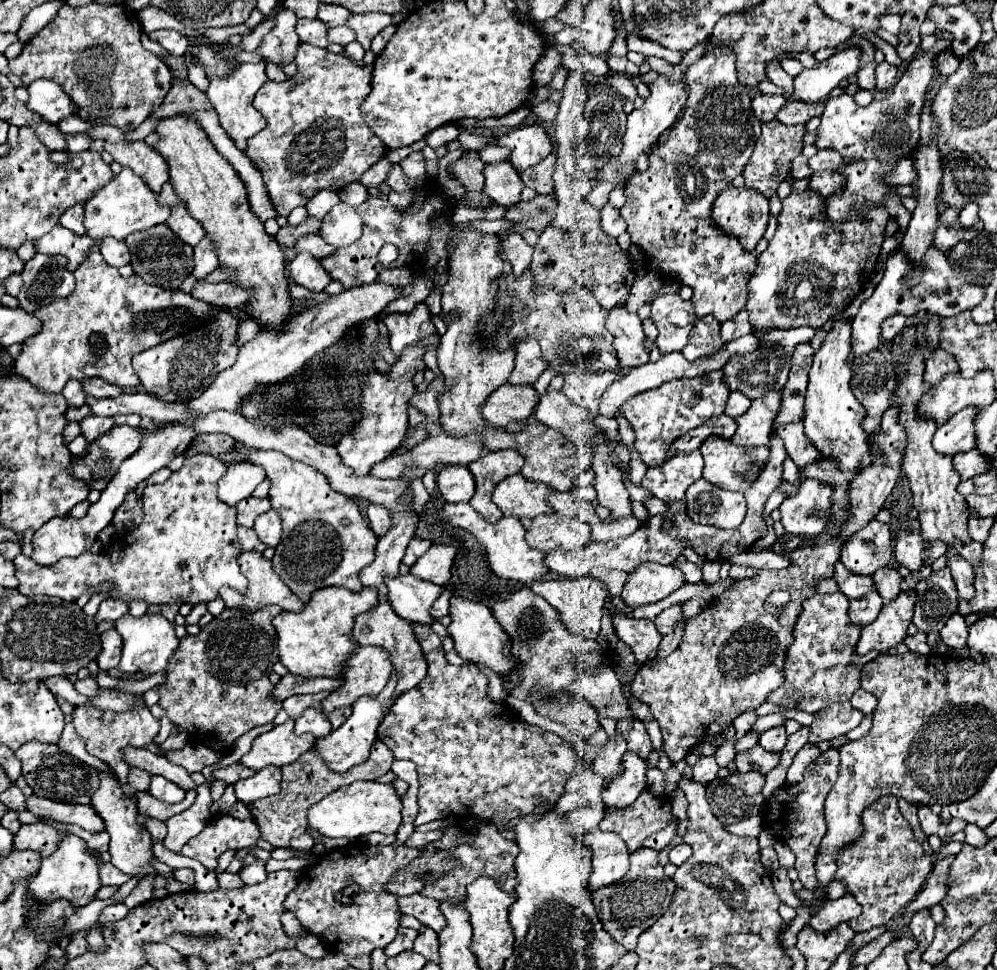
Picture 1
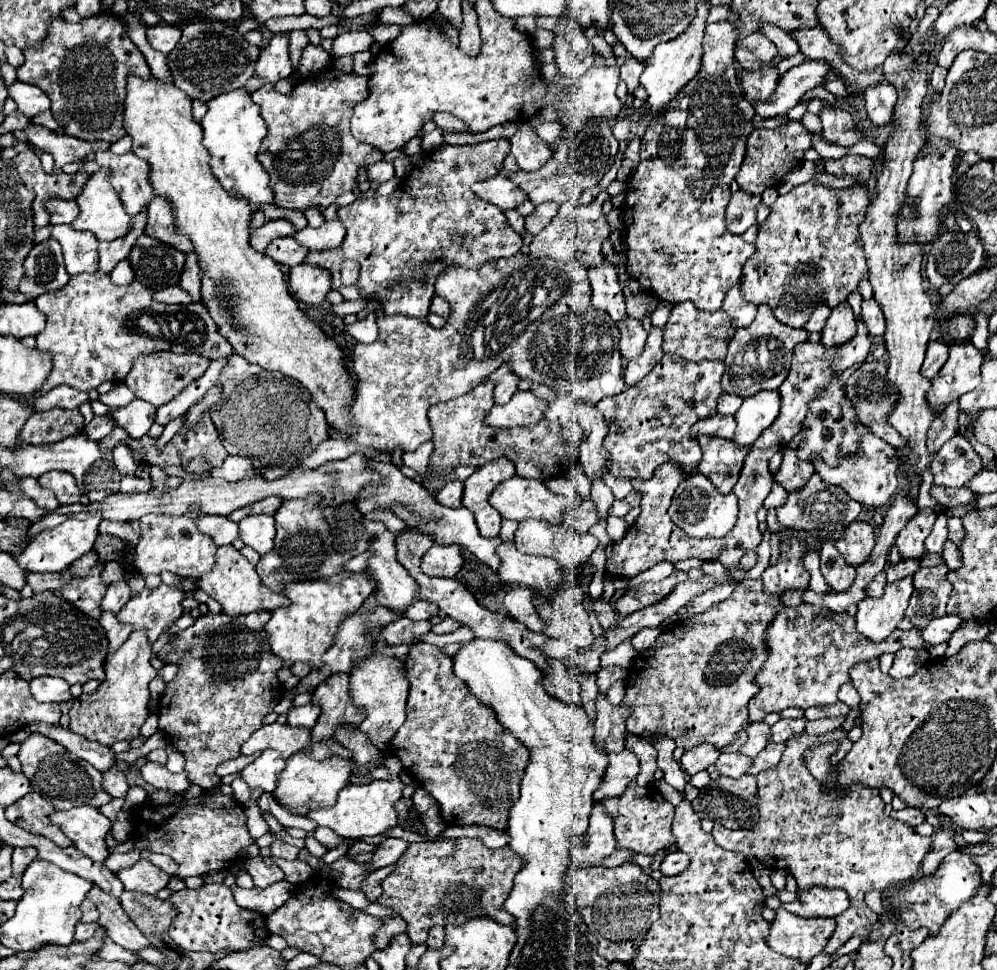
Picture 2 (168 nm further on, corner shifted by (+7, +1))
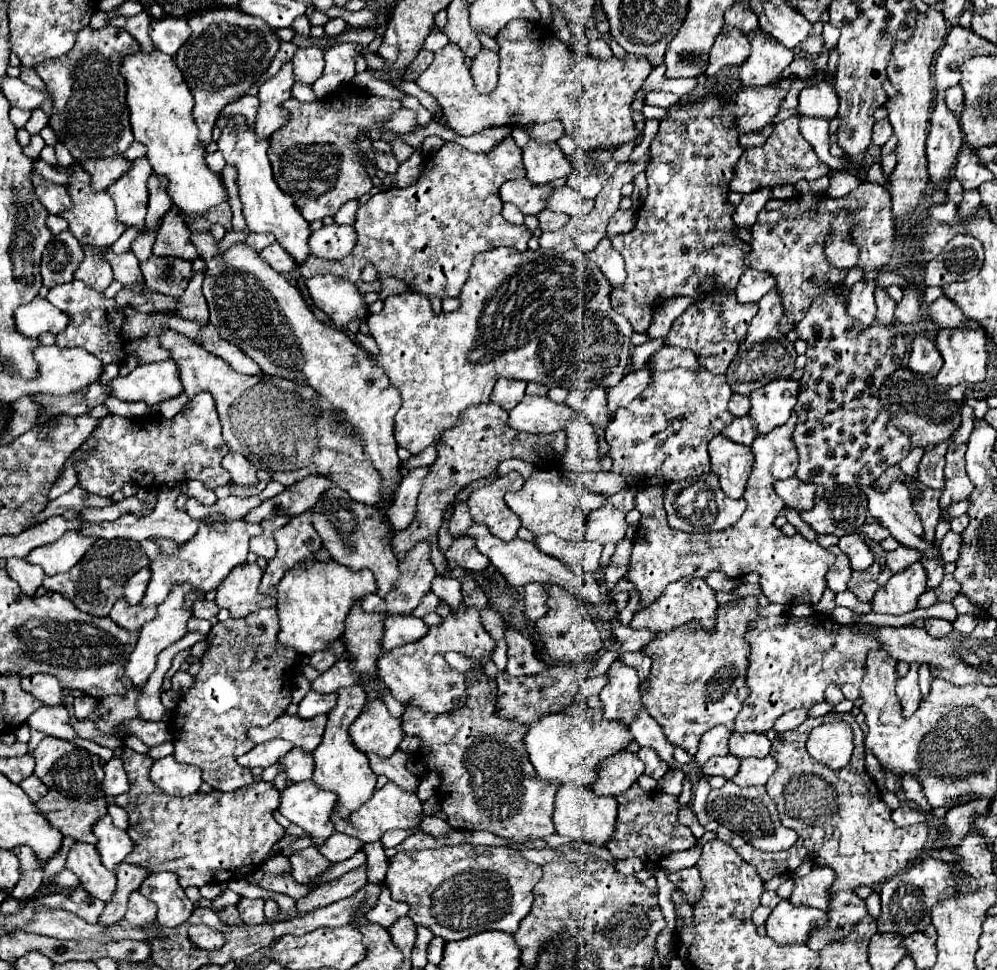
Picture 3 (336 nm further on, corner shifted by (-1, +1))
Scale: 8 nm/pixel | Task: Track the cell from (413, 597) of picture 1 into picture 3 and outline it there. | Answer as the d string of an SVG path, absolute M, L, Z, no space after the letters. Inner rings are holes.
M332 485L314 503L312 523L318 531L318 537L322 539L322 545L326 547L326 551L332 555L334 561L338 561L340 565L346 565L352 571L358 571L364 567L370 569L378 585L378 595L382 597L388 595L388 591L394 587L400 573L398 573L398 559L394 559L394 553L390 547L392 535L376 507L354 503L354 499L346 495L346 491Z

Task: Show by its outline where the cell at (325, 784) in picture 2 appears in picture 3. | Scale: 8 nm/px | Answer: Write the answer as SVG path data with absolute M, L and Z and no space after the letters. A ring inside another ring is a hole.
M312 781L292 783L282 791L280 813L294 825L302 827L312 839L314 847L326 843L334 833L330 823L330 813L336 805L336 795L330 791L320 791Z

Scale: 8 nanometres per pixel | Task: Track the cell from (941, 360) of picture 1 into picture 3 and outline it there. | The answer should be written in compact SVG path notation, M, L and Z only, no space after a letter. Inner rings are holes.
M916 337L912 341L912 353L908 365L914 373L936 375L940 371L942 357L938 355L938 349L930 337Z

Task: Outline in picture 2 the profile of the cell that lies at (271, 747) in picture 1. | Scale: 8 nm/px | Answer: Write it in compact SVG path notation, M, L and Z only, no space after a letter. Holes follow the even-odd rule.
M262 725L260 731L256 731L244 745L242 745L242 755L250 757L254 753L262 753L266 749L274 749L282 753L284 759L294 755L296 751L308 749L310 747L310 731L308 729L294 729L290 725Z

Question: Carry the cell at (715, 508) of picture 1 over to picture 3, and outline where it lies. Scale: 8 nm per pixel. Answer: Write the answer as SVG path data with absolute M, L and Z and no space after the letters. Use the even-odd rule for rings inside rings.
M708 473L708 477L702 481L668 483L664 487L664 509L668 515L668 525L672 529L686 533L706 533L706 531L722 531L734 525L742 517L746 501L726 497L718 485L718 477L714 473Z

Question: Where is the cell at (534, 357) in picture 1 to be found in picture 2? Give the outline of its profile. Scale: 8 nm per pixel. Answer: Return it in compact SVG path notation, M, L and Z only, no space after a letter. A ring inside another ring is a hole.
M502 363L492 375L490 375L492 383L494 383L494 401L496 403L508 403L510 397L518 391L518 381L520 377L514 375L514 371L510 371L508 363Z

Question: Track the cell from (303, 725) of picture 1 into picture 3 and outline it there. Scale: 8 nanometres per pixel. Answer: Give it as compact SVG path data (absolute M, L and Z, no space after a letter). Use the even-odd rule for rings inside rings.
M310 691L298 705L298 715L304 719L312 719L316 715L328 713L336 705L338 693L316 693Z

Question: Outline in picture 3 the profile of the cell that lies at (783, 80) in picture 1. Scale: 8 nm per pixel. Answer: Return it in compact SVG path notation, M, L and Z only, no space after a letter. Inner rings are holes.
M726 27L718 33L718 39L714 41L714 47L710 49L710 65L706 69L706 75L716 75L722 67L742 65L746 57L750 55L750 43L748 39L734 31L734 27Z

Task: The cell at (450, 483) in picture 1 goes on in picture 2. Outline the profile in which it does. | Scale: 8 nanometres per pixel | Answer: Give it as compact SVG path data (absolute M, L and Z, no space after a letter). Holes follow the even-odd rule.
M452 479L438 491L436 499L446 507L462 507L462 489L462 483L458 479Z

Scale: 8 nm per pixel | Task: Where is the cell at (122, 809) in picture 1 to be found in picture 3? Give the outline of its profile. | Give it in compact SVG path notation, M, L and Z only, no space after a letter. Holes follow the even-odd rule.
M152 873L142 881L138 891L158 905L158 923L164 927L182 925L194 911L174 873Z

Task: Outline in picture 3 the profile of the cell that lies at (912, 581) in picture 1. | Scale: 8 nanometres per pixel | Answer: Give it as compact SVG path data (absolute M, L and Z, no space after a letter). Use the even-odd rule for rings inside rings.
M900 545L898 549L886 553L886 565L890 567L892 573L904 569L906 565L910 565L910 563L914 563L914 561L918 561L918 559L920 559L920 553L918 553L918 551L914 553L914 551L910 551L908 547L902 547L902 545Z

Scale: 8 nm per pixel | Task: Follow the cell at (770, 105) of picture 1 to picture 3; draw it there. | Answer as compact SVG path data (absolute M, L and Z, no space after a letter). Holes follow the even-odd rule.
M760 27L746 37L750 39L750 55L740 65L740 81L744 87L770 85L792 63L794 55Z

